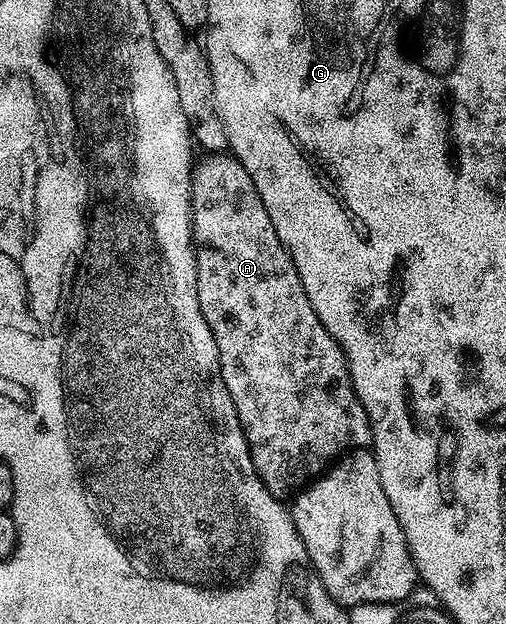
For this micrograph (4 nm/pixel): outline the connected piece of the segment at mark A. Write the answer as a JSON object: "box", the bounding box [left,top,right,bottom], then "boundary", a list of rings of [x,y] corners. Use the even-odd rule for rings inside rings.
{"box":[190,155,371,499],"boundary":[[[206,155],[195,164],[194,179],[192,181],[192,195],[190,196],[190,214],[194,223],[194,240],[200,246],[197,250],[198,255],[198,270],[196,271],[196,279],[198,286],[196,287],[196,295],[200,299],[200,311],[204,311],[204,319],[208,319],[208,327],[212,327],[212,335],[216,339],[216,351],[220,355],[220,375],[224,379],[224,387],[228,387],[228,395],[232,395],[232,403],[236,403],[236,415],[242,424],[244,435],[248,439],[248,447],[252,455],[254,466],[258,474],[272,495],[279,499],[290,499],[302,492],[311,481],[315,480],[333,462],[335,459],[342,456],[343,453],[352,449],[365,449],[371,444],[370,439],[370,420],[364,411],[364,407],[360,403],[360,399],[356,395],[356,391],[352,387],[352,379],[348,371],[348,363],[346,356],[342,354],[342,349],[336,343],[336,339],[332,339],[332,335],[328,335],[328,331],[324,331],[324,323],[320,323],[320,319],[316,319],[316,311],[312,311],[312,303],[308,303],[308,294],[304,291],[304,283],[300,283],[300,275],[296,271],[296,267],[292,263],[292,259],[288,255],[288,251],[280,243],[280,235],[276,235],[276,227],[272,227],[272,219],[268,219],[268,211],[264,207],[264,203],[260,199],[260,195],[256,191],[256,183],[252,183],[252,179],[248,175],[248,171],[244,171],[244,167],[232,155]]]}

